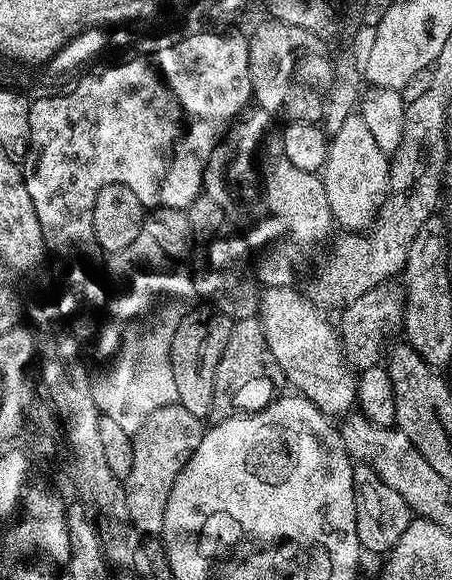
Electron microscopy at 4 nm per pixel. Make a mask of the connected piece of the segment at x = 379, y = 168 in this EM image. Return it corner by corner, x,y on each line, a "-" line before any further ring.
353,113
351,117
339,128
339,132
332,135
329,143
329,156
325,161
325,167
319,175
321,182
325,185
327,192
327,204
331,204
333,221
338,227
349,232
365,232
378,221
381,206
385,202
385,195
389,193
389,163
390,155
379,148
375,140
375,132
367,126
367,120
360,113

